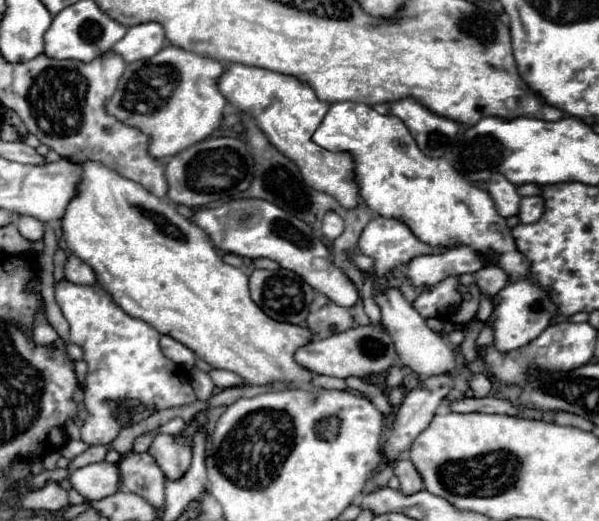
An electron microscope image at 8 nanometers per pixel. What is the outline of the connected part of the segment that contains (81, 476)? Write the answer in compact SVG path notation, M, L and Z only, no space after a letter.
M93 463L73 471L69 483L85 497L85 501L101 501L119 491L119 473L111 463Z

